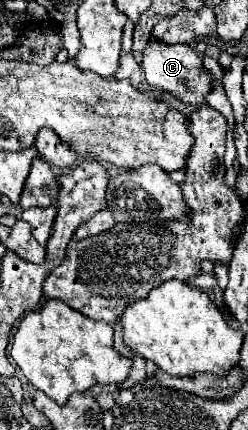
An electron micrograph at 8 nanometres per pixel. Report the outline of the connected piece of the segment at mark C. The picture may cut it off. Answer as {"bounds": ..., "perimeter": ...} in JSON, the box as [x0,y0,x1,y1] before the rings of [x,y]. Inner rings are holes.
{"bounds":[143,39,211,105],"perimeter":[[[149,39],[147,47],[143,51],[143,71],[145,71],[145,79],[151,87],[157,89],[165,89],[169,93],[173,93],[179,101],[183,103],[193,103],[193,105],[203,105],[205,103],[205,95],[211,91],[211,77],[207,75],[207,71],[203,69],[201,57],[193,51],[191,45],[169,45],[157,39]],[[187,85],[195,85],[195,99],[193,93],[189,93]]]}

